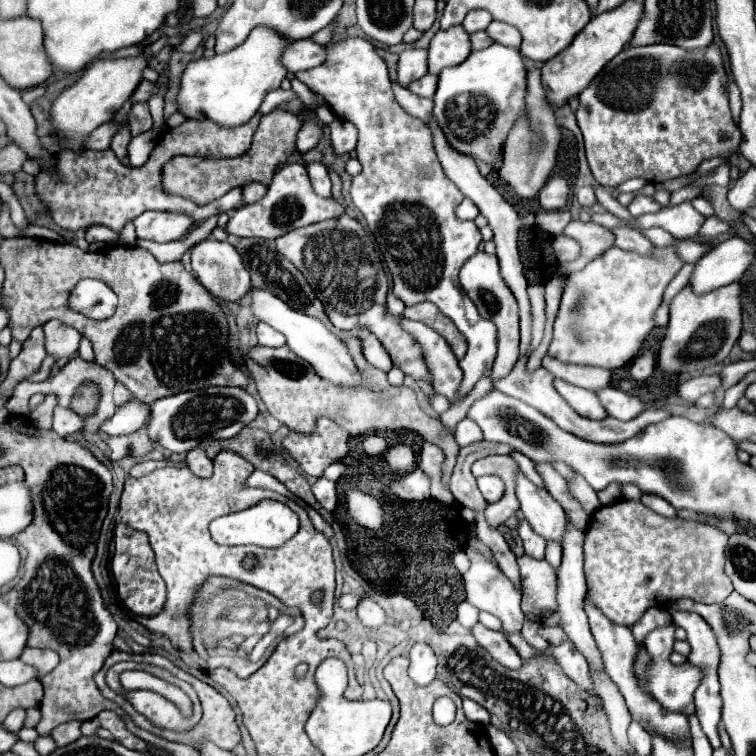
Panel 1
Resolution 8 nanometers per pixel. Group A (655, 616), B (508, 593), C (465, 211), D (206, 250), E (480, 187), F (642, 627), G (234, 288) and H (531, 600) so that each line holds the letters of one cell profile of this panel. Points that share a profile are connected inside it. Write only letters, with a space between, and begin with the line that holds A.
A F
B
C
D G
E
H

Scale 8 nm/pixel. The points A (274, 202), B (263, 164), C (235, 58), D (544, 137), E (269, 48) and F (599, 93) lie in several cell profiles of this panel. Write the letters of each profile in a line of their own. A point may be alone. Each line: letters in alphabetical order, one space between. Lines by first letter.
A
B
C E
D
F

